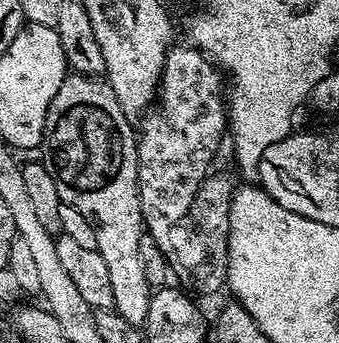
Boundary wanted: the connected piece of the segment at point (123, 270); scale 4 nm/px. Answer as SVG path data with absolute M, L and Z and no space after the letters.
M68 75L48 107L40 160L56 183L63 205L76 207L96 231L96 249L108 266L114 309L128 323L145 326L152 290L140 264L144 222L138 194L138 142L131 118L124 115L105 80Z

